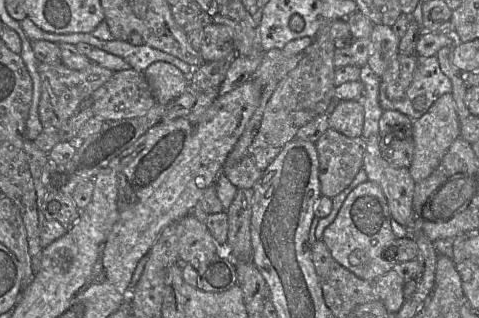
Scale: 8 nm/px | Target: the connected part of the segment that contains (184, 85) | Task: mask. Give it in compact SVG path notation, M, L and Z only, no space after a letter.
M154 62L144 71L158 104L170 104L188 90L188 76L167 62Z

